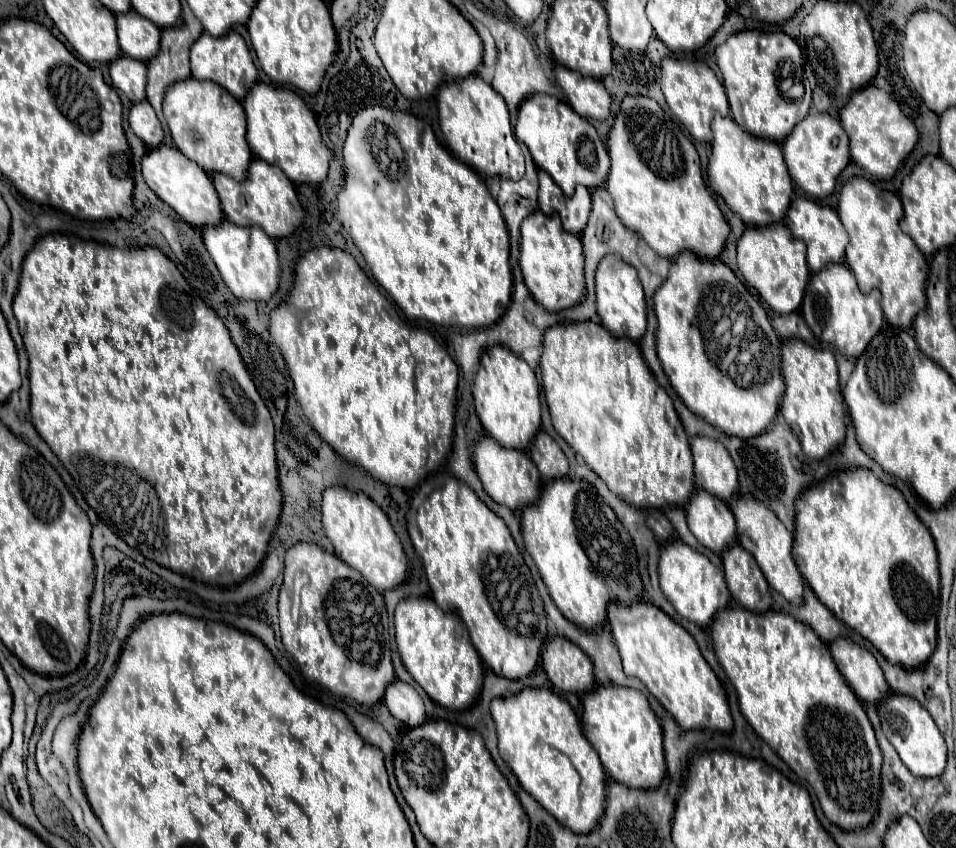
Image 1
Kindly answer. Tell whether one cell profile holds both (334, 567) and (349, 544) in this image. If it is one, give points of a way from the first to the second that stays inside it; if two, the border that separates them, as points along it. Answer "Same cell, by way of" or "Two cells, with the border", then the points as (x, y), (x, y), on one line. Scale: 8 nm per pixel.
Two cells, with the border (330, 549), (342, 562), (345, 562), (350, 568), (362, 574), (370, 583), (370, 586), (373, 586), (382, 593)

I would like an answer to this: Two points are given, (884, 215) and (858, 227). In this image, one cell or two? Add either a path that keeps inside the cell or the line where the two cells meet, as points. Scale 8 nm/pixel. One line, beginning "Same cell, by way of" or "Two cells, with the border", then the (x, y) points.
Same cell, by way of (868, 214)

